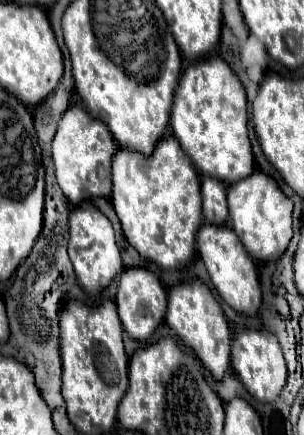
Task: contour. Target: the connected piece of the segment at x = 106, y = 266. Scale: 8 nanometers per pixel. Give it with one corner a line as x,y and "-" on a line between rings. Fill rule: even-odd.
91,201
73,207
69,213
69,257
77,281
91,295
97,295
103,287
107,287
115,279
115,275
123,269
121,255
117,253
113,225

